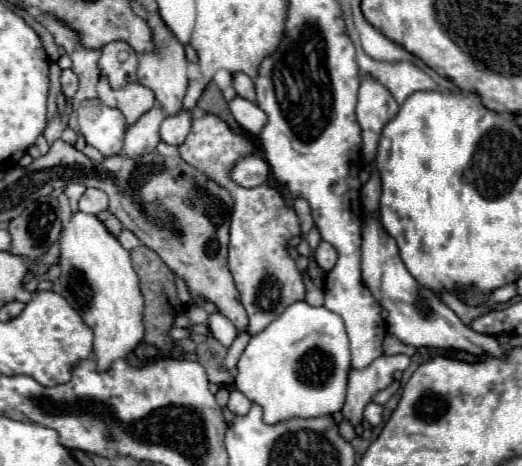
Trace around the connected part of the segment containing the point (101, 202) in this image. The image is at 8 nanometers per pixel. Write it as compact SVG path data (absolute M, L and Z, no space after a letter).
M87 188L85 194L79 200L79 210L85 214L101 214L109 208L109 198L105 192L97 190L97 188Z

